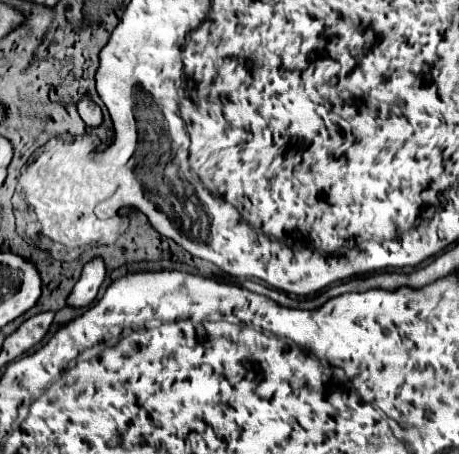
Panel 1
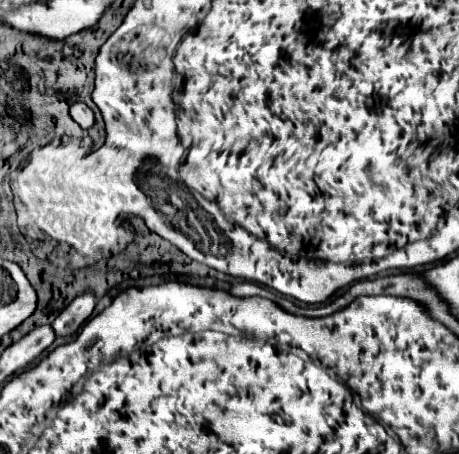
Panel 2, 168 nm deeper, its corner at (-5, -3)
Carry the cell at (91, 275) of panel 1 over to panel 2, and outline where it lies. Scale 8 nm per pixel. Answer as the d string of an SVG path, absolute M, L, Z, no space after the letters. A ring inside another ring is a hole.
M86 290L84 294L76 296L58 314L58 318L52 322L52 328L54 328L56 336L70 336L70 334L74 334L80 328L80 324L84 324L84 320L88 320L92 316L94 306L96 306L94 290Z

